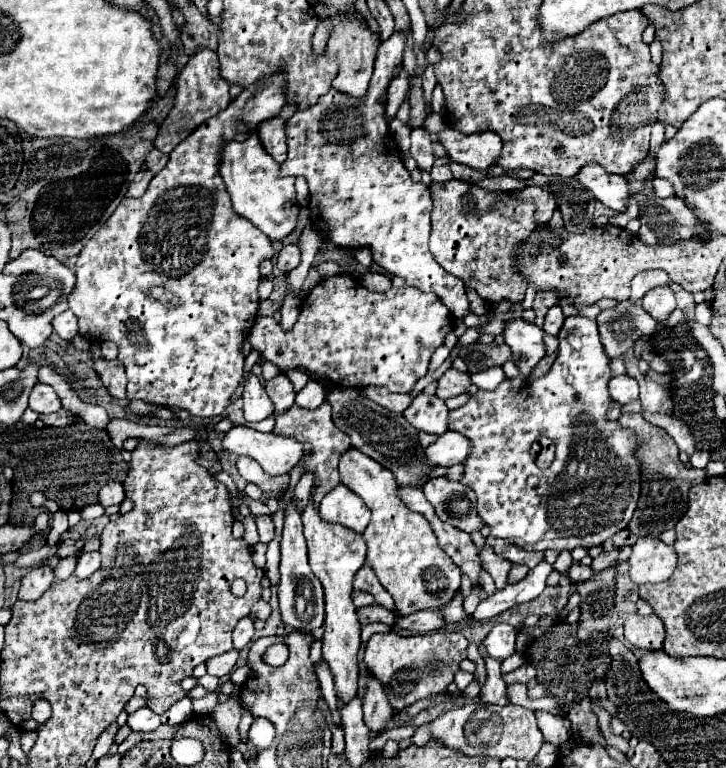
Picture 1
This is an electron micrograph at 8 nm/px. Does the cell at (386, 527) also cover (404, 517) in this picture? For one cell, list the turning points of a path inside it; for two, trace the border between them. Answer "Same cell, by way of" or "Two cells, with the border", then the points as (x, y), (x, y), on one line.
Same cell, by way of (395, 533)

